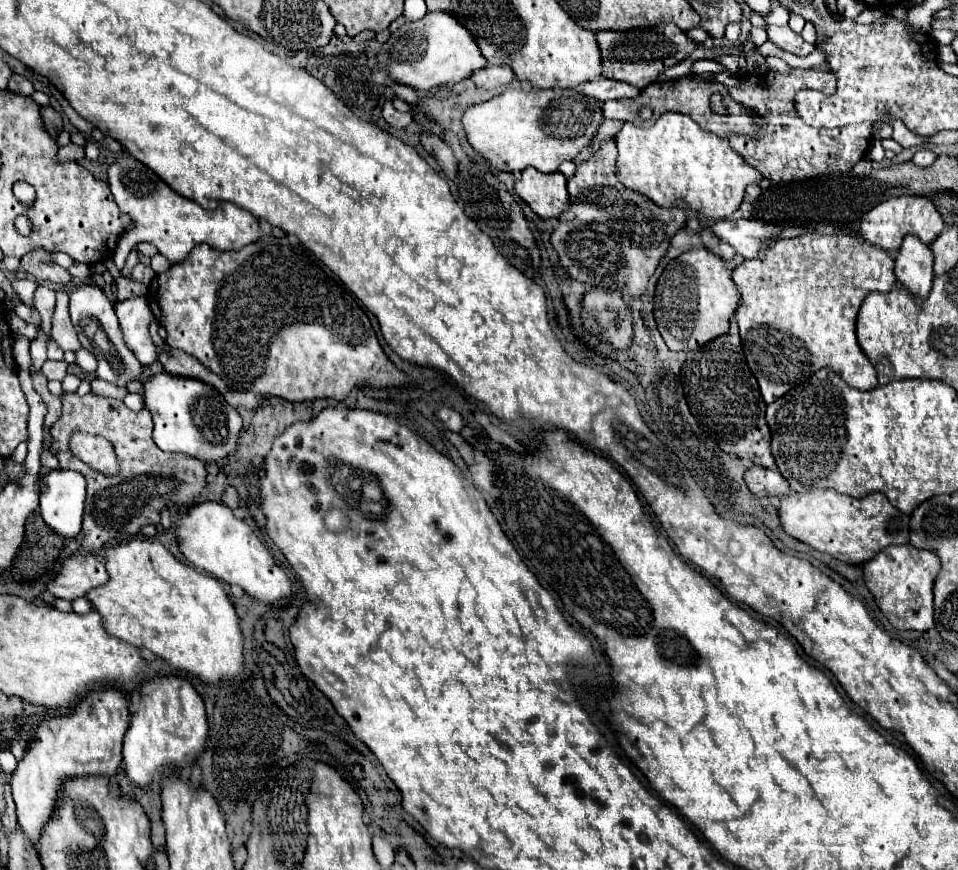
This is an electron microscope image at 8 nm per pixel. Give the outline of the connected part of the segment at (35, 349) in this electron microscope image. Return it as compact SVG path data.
M39 331L37 339L31 341L31 361L35 371L41 371L43 363L47 361L47 355L45 355L45 337L43 337L43 331Z

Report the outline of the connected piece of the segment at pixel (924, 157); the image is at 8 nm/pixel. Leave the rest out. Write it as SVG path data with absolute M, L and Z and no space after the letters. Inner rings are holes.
M919 149L915 155L913 155L913 163L919 165L919 167L929 167L933 161L935 161L935 153L929 151L929 149Z

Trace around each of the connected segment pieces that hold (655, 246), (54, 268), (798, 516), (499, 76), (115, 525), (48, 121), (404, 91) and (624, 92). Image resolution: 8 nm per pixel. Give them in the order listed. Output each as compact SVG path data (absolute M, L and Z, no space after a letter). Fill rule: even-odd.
M605 139L591 159L577 165L575 175L567 179L571 205L559 217L551 245L575 281L605 291L621 291L627 299L641 299L673 235L685 227L687 213L677 207L659 207L649 197L623 187L617 179L615 159L615 139Z
M35 249L29 251L27 255L21 257L21 267L33 275L37 281L51 281L51 283L61 283L67 285L71 281L71 273L63 267L59 267L53 259L53 255L45 249Z
M811 489L805 493L791 491L789 495L779 497L777 511L783 529L791 537L845 563L865 563L883 551L883 547L909 541L909 515L895 509L887 497L877 491L863 499L841 495L833 489Z
M487 65L479 71L475 71L471 75L471 81L475 83L477 89L495 89L495 87L501 87L501 85L509 85L513 77L515 75L513 75L511 67L507 67L507 65L501 65L501 67Z
M89 391L87 395L79 395L79 393L65 393L63 395L63 413L57 419L57 423L51 427L51 435L53 435L53 443L59 447L57 459L59 459L61 469L79 471L87 479L87 501L85 501L85 515L83 515L83 541L81 541L83 553L99 553L101 549L105 549L113 543L123 543L123 541L133 539L143 525L159 525L163 509L177 509L179 507L181 511L185 511L185 509L193 507L195 501L205 491L205 487L207 487L205 463L199 459L189 459L189 457L179 455L179 453L163 453L153 443L151 431L153 431L153 417L147 409L131 411L129 407L125 407L123 401L111 399L111 397L101 397L93 391ZM77 429L89 431L93 435L103 435L107 441L113 443L117 459L119 459L119 467L121 467L117 477L105 477L105 475L93 471L91 467L87 467L77 457L73 457L67 441L69 441L69 435Z
M41 107L41 117L43 117L43 125L51 137L57 137L63 131L61 115L53 107Z
M387 81L387 85L403 99L403 101L407 101L409 105L417 105L419 103L419 95L411 89L411 87L401 87L401 85L395 85L395 83L389 83Z
M595 79L595 81L587 81L581 83L577 87L583 95L595 97L599 101L609 101L609 99L625 99L625 97L635 97L641 91L637 87L631 87L627 83L621 81L613 81L613 79Z

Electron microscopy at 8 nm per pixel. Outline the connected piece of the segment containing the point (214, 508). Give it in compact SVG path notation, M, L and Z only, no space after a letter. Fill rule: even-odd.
M205 501L187 513L181 513L177 521L177 537L181 553L195 567L207 571L219 581L239 585L253 599L269 605L291 595L289 577L281 567L277 567L275 559L269 555L253 529L243 519L237 519L225 503Z

